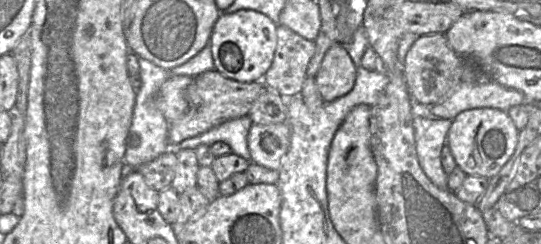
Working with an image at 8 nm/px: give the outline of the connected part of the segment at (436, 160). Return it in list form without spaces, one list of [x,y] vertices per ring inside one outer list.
[[[413,118],[419,164],[428,179],[441,189],[448,189],[448,175],[442,166],[441,152],[450,126],[450,119]]]

